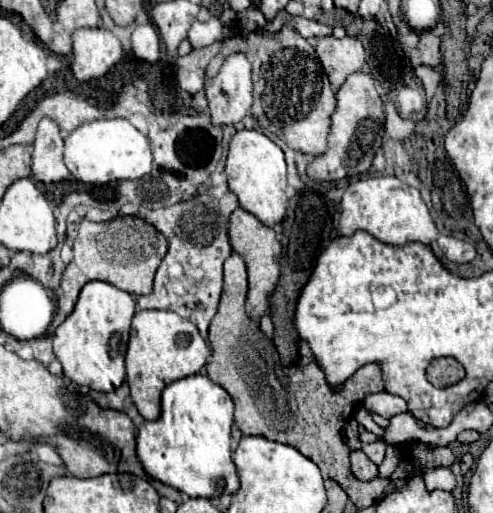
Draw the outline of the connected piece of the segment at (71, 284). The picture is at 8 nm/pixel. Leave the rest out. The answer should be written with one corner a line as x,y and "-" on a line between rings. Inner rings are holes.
120,216
108,222
80,222
78,238
74,240
74,260
66,266
60,286
58,310
52,320
52,328
60,326
74,310
82,286
90,280
104,280
130,294
150,294
154,274
168,252
168,240
148,222
136,216

